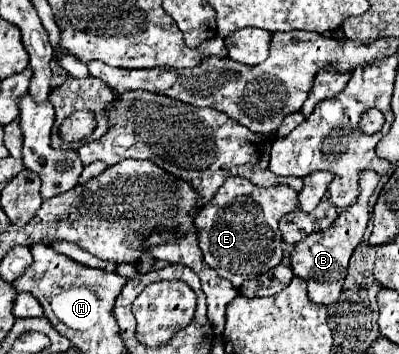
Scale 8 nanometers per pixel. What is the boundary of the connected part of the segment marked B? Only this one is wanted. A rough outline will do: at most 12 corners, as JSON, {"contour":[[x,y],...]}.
{"contour":[[361,173],[357,203],[295,245],[291,269],[309,299],[339,299],[381,177]]}

